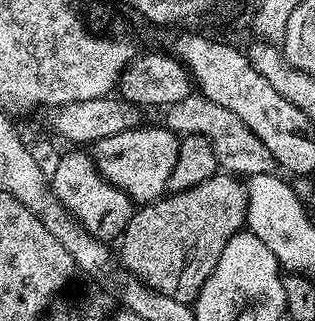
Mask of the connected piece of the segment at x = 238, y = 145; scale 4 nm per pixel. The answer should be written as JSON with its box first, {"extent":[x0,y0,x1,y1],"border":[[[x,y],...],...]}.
{"extent":[164,92,276,176],"border":[[[191,92],[187,98],[176,104],[165,107],[164,125],[179,136],[199,134],[212,144],[212,152],[218,154],[218,165],[223,171],[235,176],[251,174],[269,174],[275,169],[276,163],[271,152],[264,146],[256,133],[252,132],[234,112],[213,103],[199,92]]]}

